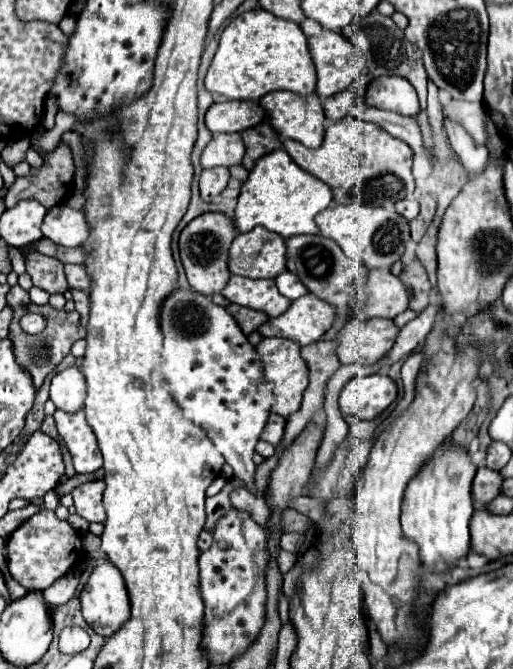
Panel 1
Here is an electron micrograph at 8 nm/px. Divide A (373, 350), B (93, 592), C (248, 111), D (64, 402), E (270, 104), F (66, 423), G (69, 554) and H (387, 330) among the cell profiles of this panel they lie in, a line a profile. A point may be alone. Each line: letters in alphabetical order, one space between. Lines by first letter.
A H
B
C
D
E
F
G

